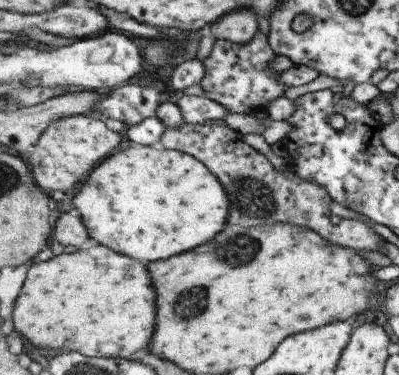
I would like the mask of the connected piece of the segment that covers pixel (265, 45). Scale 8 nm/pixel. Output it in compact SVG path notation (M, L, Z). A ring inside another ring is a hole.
M257 31L253 41L245 44L235 44L227 39L216 40L212 51L205 60L207 75L201 81L203 95L220 103L227 111L242 115L260 115L267 113L266 106L278 97L285 97L286 86L277 81L280 72L274 72L270 63L278 55L271 49L270 41L266 35Z

